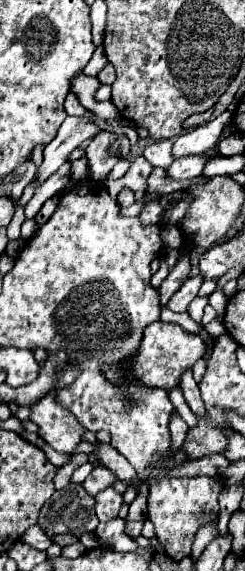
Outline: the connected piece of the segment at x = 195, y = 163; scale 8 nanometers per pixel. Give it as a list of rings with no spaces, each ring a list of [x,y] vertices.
[[[217,146],[207,150],[205,154],[197,154],[197,156],[183,156],[183,158],[177,158],[169,168],[167,168],[167,174],[169,178],[173,180],[187,180],[187,178],[197,178],[203,174],[203,168],[207,164],[207,160],[219,156],[219,150]]]

